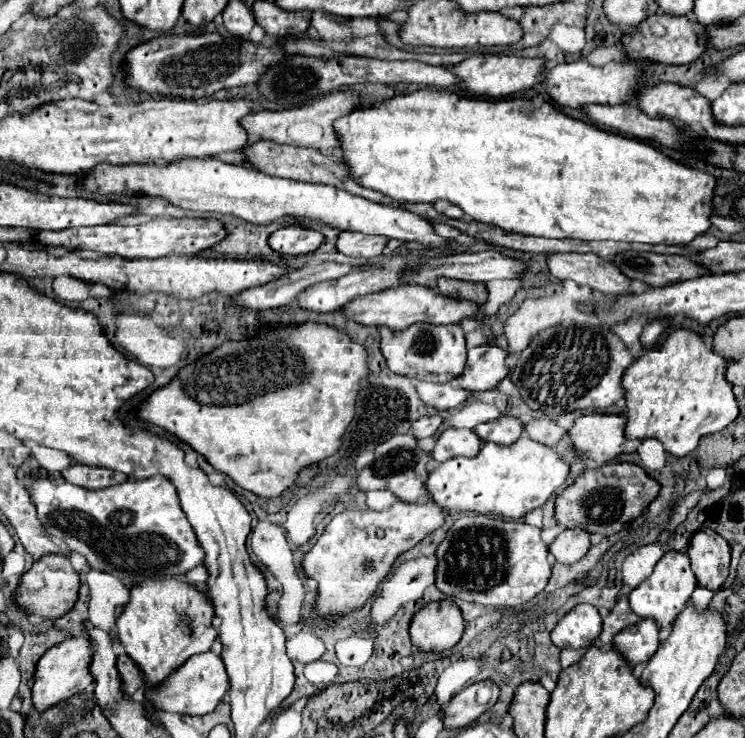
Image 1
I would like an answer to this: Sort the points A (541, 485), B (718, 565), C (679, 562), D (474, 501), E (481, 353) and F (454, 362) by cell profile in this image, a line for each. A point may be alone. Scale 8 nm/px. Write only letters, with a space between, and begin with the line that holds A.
A D
B
C
E
F

